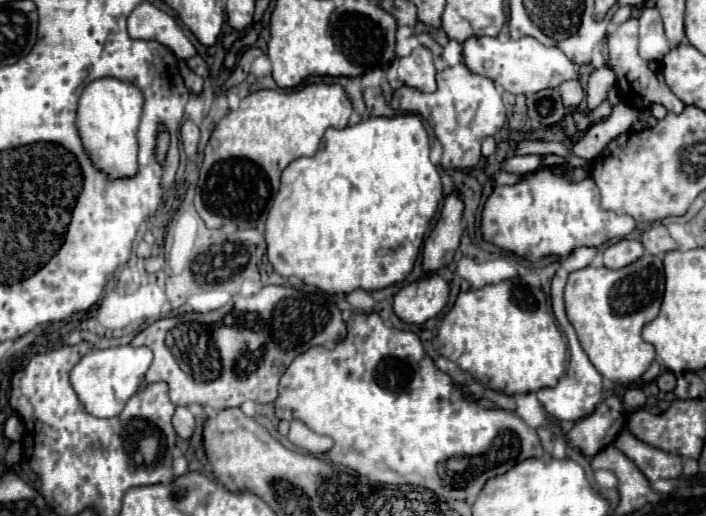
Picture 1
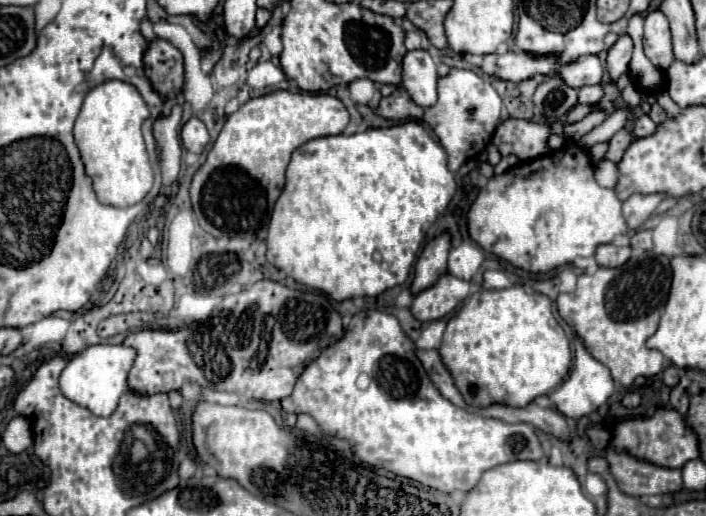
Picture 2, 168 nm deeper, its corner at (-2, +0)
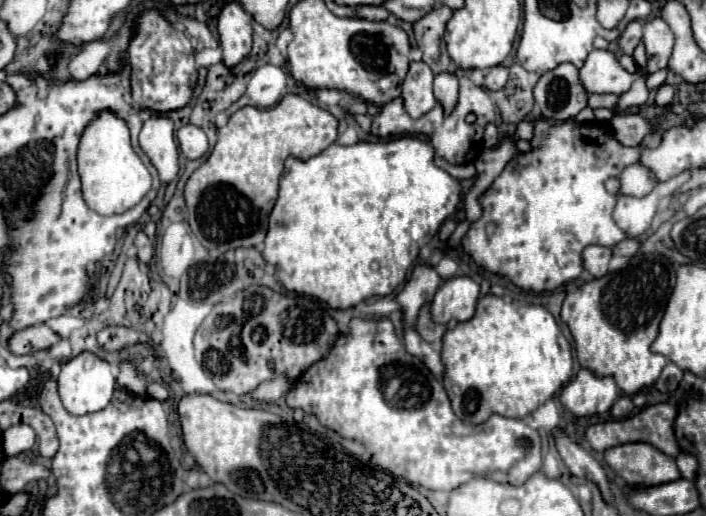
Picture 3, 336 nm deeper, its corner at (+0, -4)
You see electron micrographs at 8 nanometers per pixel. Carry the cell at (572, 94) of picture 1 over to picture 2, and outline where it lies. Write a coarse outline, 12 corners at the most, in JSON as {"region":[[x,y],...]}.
{"region":[[601,86],[579,88],[579,104],[597,104]]}

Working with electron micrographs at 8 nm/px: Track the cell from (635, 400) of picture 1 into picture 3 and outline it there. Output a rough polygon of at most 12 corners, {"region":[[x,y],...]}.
{"region":[[629,396],[613,404],[611,414],[615,418],[625,418],[633,412],[633,402]]}

